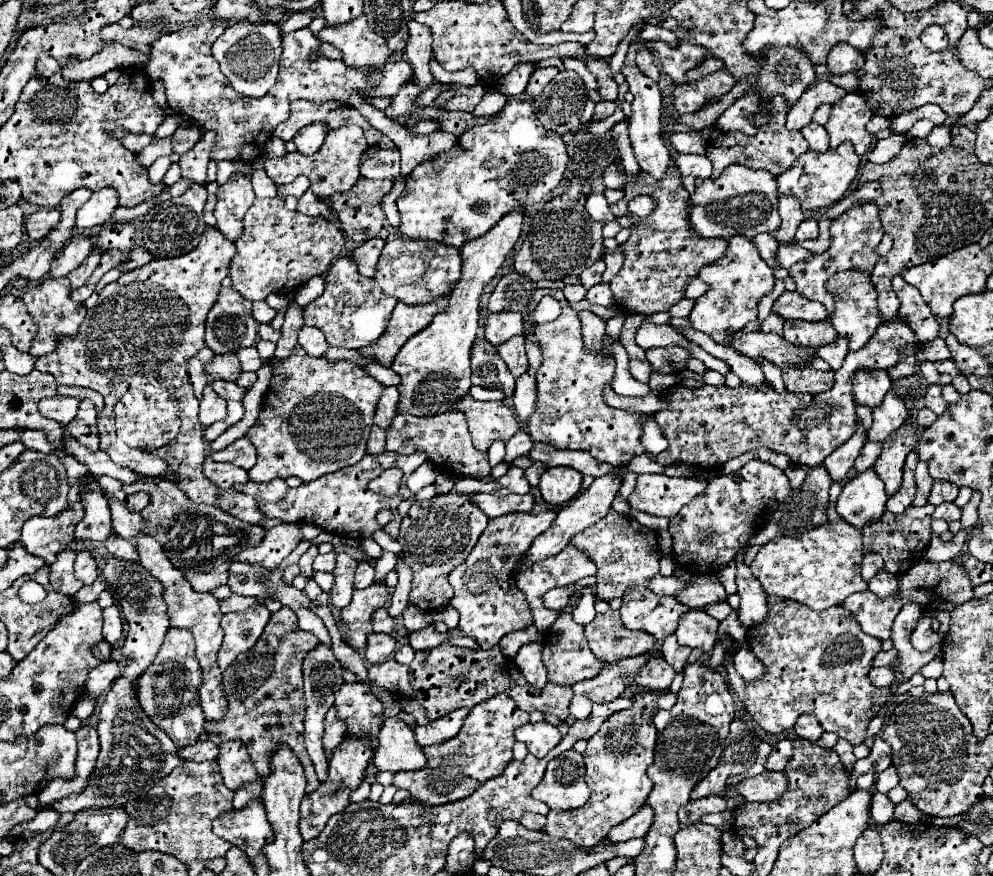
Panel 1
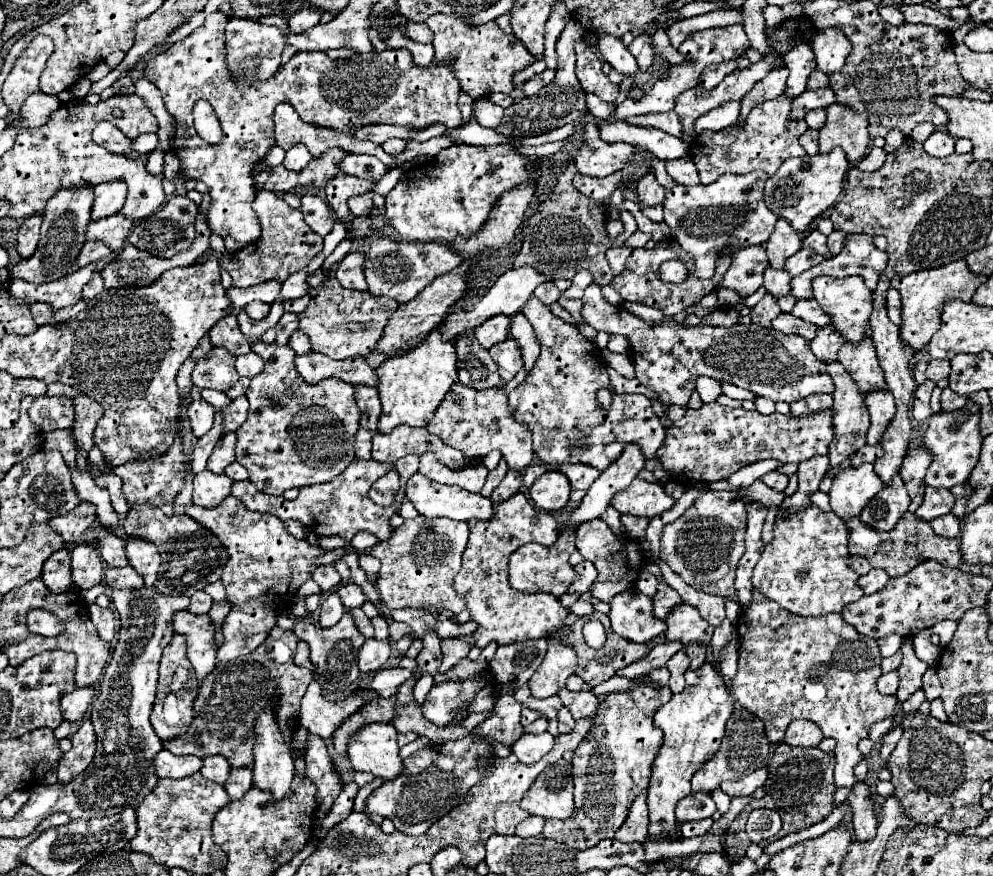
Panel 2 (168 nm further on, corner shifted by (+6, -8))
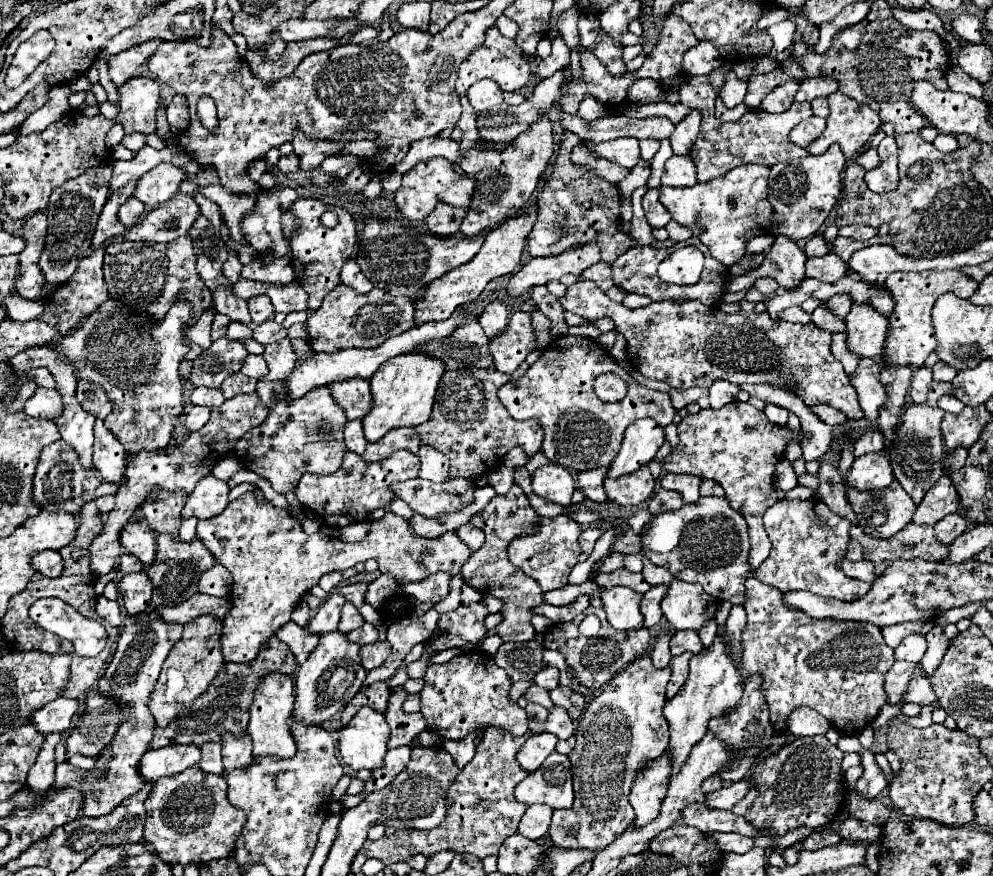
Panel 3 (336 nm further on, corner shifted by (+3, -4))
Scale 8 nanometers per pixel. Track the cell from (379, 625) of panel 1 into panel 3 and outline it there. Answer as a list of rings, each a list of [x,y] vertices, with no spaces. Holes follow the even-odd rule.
[[[345,604],[343,610],[341,610],[341,622],[339,622],[339,628],[341,632],[351,632],[355,628],[361,628],[365,624],[363,616],[359,614],[359,610],[353,606],[353,604]]]

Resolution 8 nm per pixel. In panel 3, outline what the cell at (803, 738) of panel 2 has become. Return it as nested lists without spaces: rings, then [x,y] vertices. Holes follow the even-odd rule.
[[[811,708],[793,710],[789,716],[789,724],[787,724],[787,730],[797,738],[825,734],[829,728],[831,728],[831,724],[827,722],[827,718],[823,718],[819,712],[811,710]]]

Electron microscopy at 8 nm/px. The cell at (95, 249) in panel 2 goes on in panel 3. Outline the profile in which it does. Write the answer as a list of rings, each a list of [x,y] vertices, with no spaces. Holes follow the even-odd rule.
[[[135,182],[125,186],[121,192],[115,192],[107,200],[107,204],[105,204],[105,208],[103,208],[101,216],[99,216],[97,230],[93,234],[93,248],[99,248],[99,246],[105,246],[107,242],[113,242],[115,238],[119,238],[125,232],[125,228],[121,228],[121,222],[117,220],[117,210],[133,194],[133,184]]]

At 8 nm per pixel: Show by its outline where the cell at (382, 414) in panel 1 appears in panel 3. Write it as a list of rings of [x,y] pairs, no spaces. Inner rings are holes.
[[[351,378],[337,384],[329,384],[333,398],[341,408],[345,408],[345,414],[349,420],[363,420],[369,410],[373,408],[373,396],[369,380],[363,378]]]

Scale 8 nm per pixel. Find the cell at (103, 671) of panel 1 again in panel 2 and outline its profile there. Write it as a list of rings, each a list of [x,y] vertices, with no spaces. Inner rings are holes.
[[[94,686],[88,688],[76,688],[72,694],[62,696],[60,700],[60,708],[62,708],[62,718],[76,722],[84,716],[84,712],[88,710],[88,706],[92,704],[92,700],[96,698],[96,690]]]

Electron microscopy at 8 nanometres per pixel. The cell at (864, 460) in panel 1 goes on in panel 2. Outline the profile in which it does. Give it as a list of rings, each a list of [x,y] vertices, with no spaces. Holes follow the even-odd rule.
[[[876,444],[876,446],[862,446],[858,452],[854,452],[854,456],[852,456],[852,466],[860,466],[860,464],[864,464],[864,462],[876,462],[878,458],[882,456],[882,446],[880,444]]]

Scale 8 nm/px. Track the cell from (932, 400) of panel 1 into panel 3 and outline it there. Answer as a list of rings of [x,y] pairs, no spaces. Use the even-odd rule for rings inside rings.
[[[919,368],[919,370],[915,372],[913,382],[911,382],[911,400],[913,400],[915,404],[925,404],[931,382],[933,382],[933,374],[931,374],[929,368]]]

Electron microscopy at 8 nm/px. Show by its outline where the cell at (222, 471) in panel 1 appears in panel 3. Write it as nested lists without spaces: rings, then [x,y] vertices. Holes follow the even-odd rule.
[[[207,474],[203,480],[197,482],[195,490],[189,494],[183,506],[183,518],[197,516],[197,518],[211,518],[225,510],[229,498],[229,484]]]

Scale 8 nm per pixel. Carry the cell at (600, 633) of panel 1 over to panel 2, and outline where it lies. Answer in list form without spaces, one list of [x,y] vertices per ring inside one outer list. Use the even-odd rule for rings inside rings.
[[[592,612],[590,616],[578,616],[578,620],[570,626],[570,632],[568,632],[566,636],[562,636],[562,640],[566,640],[566,644],[570,644],[570,648],[574,648],[574,652],[578,654],[576,676],[580,676],[580,678],[582,678],[586,684],[590,684],[590,686],[596,686],[596,684],[600,684],[600,682],[612,678],[618,670],[622,670],[622,668],[626,668],[628,664],[632,664],[632,662],[644,658],[644,656],[650,652],[646,644],[636,644],[636,642],[630,642],[630,640],[626,640],[626,638],[614,634],[612,628],[610,628],[608,616],[606,616],[606,614],[600,614],[600,612]],[[588,618],[598,618],[598,620],[604,624],[606,634],[608,634],[604,646],[598,648],[598,650],[590,648],[590,646],[584,642],[584,638],[582,638],[582,624],[584,624]]]

